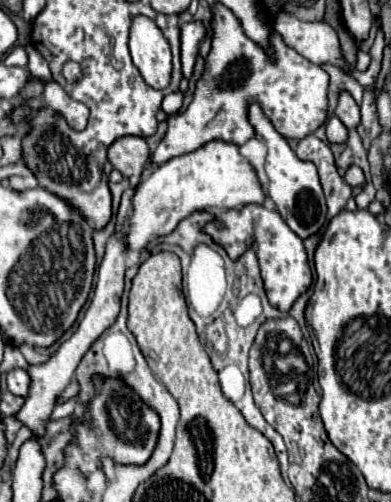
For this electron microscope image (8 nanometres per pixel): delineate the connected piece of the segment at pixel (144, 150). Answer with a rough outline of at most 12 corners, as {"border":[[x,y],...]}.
{"border":[[120,137],[108,159],[124,177],[144,171],[150,151],[142,137]]}

